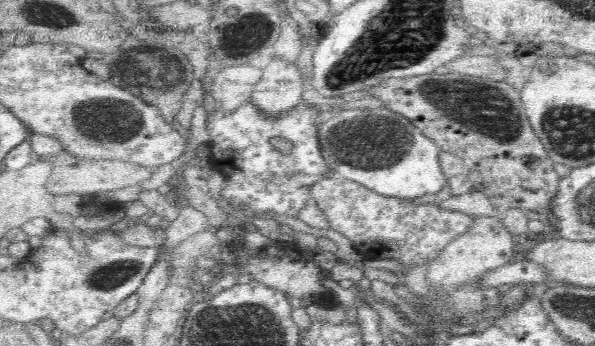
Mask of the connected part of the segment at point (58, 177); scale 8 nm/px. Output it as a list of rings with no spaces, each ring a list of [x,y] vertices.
[[[67,154],[55,155],[55,171],[49,179],[48,189],[55,196],[65,193],[86,193],[89,191],[111,192],[123,188],[139,185],[151,179],[153,170],[122,161],[107,160],[79,160]]]

